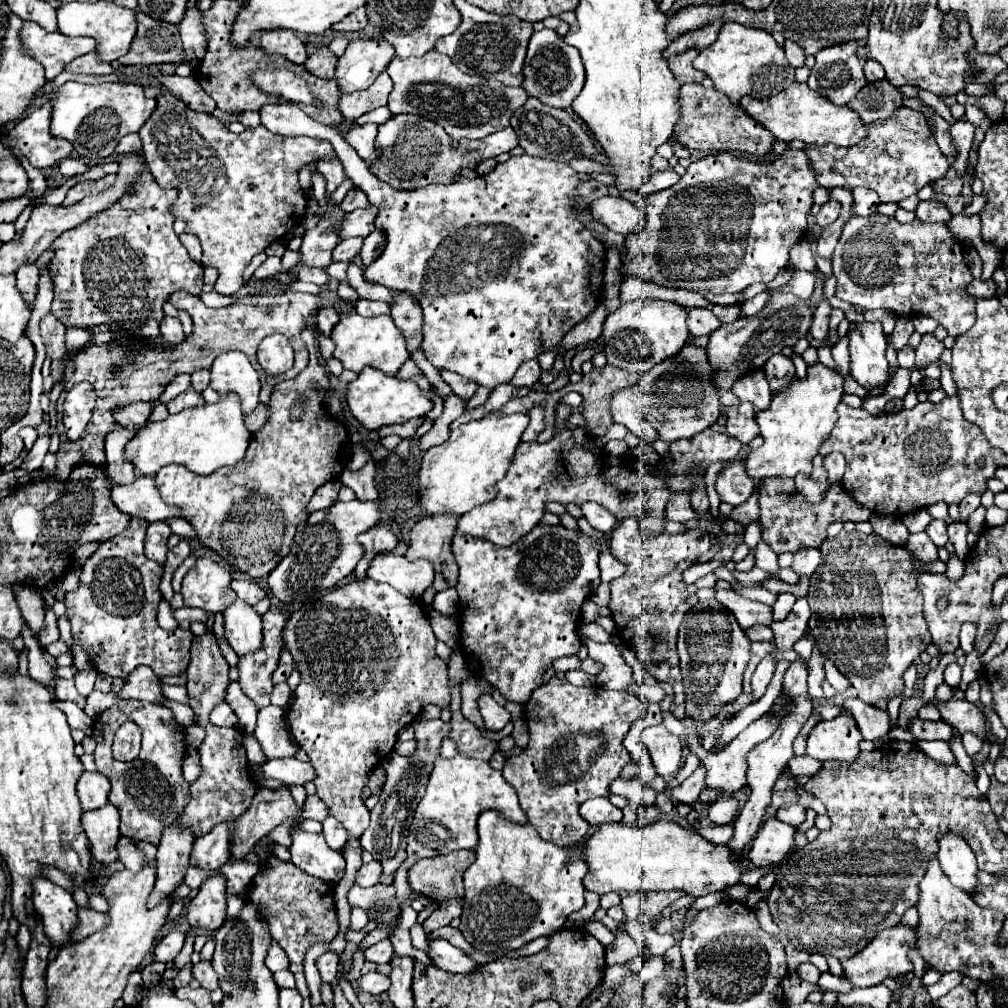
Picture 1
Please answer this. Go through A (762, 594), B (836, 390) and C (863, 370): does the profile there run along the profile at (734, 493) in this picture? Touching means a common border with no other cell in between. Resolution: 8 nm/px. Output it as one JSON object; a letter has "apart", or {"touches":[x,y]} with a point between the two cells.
{"A":"apart","B":{"touches":[747,473]},"C":"apart"}

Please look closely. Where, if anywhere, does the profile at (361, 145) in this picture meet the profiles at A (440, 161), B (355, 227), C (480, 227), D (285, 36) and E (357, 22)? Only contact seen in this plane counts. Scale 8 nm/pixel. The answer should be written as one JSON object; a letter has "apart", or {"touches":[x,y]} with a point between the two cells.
{"A":{"touches":[376,146]},"B":"apart","C":{"touches":[356,152]},"D":"apart","E":"apart"}

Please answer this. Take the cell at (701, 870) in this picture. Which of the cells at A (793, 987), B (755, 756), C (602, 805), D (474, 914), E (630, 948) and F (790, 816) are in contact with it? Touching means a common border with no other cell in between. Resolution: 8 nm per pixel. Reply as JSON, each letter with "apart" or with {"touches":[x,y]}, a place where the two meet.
{"A":"apart","B":{"touches":[734,849]},"C":{"touches":[608,823]},"D":{"touches":[587,866]},"E":"apart","F":"apart"}

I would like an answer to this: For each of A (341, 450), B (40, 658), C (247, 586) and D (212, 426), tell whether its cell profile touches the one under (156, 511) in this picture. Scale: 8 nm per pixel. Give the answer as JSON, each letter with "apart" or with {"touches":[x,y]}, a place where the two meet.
{"A":{"touches":[163,499]},"B":"apart","C":"apart","D":{"touches":[146,475]}}

